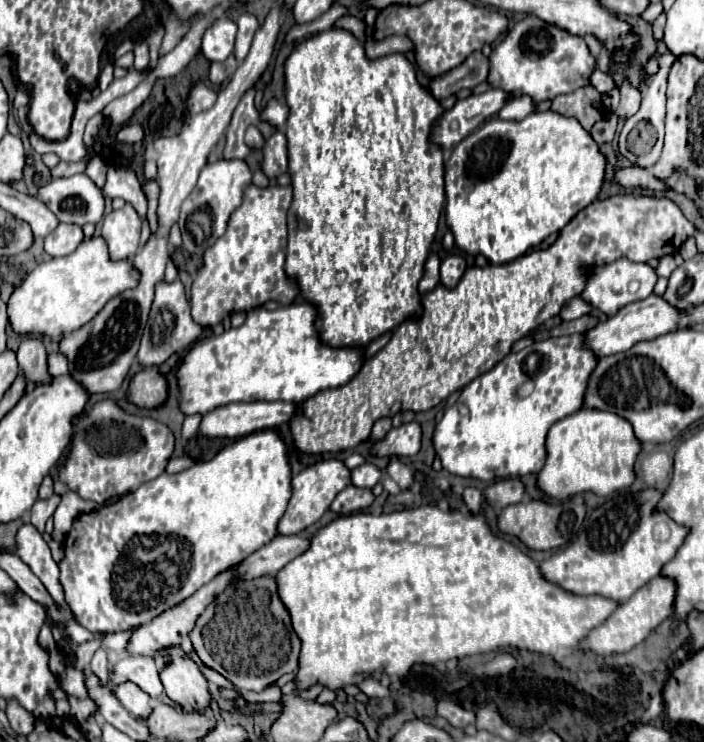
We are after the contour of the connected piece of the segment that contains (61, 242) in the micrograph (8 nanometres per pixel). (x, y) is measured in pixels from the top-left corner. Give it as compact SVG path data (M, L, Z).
M73 223L59 225L45 237L45 253L51 257L65 257L73 253L81 241L83 241L83 231L79 225Z

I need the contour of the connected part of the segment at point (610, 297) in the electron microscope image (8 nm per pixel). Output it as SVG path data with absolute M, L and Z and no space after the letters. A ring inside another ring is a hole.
M619 259L611 265L605 265L605 267L595 267L587 279L587 287L585 291L581 293L581 297L585 301L589 301L595 309L607 313L607 315L615 315L615 311L619 311L621 307L625 307L627 303L633 303L633 301L639 301L639 299L645 299L653 293L653 287L657 283L657 273L653 267L649 267L647 263L633 263L629 259ZM631 281L639 281L641 287L637 293L631 293L629 291L629 283Z

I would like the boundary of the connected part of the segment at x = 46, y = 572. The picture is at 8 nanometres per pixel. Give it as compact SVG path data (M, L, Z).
M25 523L17 533L17 555L41 579L41 583L47 587L47 591L51 593L55 603L59 603L61 609L71 619L75 619L75 615L71 615L71 607L67 607L67 601L63 599L63 587L59 583L59 565L51 557L51 549L45 543L45 539L31 523Z

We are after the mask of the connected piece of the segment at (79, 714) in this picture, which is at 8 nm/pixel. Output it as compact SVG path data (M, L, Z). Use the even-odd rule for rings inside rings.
M83 699L81 703L71 703L71 721L73 723L77 723L77 725L83 725L85 721L87 721L87 717L91 715L91 713L95 713L97 711L97 707L95 707L95 703L91 701L91 699Z

